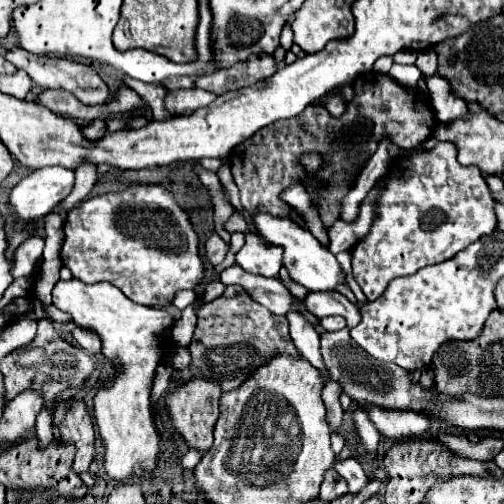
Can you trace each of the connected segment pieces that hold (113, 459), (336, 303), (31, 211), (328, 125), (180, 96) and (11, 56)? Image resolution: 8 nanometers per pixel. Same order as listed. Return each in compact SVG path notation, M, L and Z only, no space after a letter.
M76 277L58 281L52 291L52 301L60 311L68 311L74 323L96 331L102 337L102 353L112 361L120 361L118 377L110 387L104 387L94 397L94 419L102 435L106 453L106 471L110 479L124 483L134 473L134 467L154 469L158 457L158 433L152 419L150 387L156 367L164 353L158 353L158 341L170 339L174 319L166 309L142 307L130 301L118 287L110 283L84 283Z
M310 291L308 297L306 297L306 309L312 315L316 315L318 319L328 317L328 315L342 315L342 317L346 317L350 329L356 327L358 319L360 319L358 305L350 303L344 295L340 295L336 291L332 291L332 293L328 293L328 291L322 291L322 293Z
M46 167L32 171L10 193L10 207L24 221L40 219L72 191L74 171L64 167Z
M370 71L366 75L360 75L354 81L354 101L346 107L346 113L340 119L334 119L324 107L312 107L308 105L298 117L290 121L276 121L274 125L268 125L266 129L260 129L250 141L244 141L230 153L232 161L232 175L240 189L240 199L244 211L230 217L226 223L226 231L232 233L248 233L250 223L246 221L246 213L270 213L278 217L288 217L288 211L292 211L284 201L280 201L280 193L292 185L300 183L300 177L306 177L304 169L300 167L298 159L306 151L318 151L324 153L328 159L328 165L318 171L312 177L318 177L328 183L324 189L312 189L306 185L312 203L320 211L320 219L326 227L338 219L338 201L342 199L342 193L348 193L354 185L352 175L358 175L362 163L370 159L370 155L378 149L380 139L388 135L388 129L404 129L398 125L396 117L402 117L400 113L408 113L408 129L410 129L410 141L412 145L420 145L428 139L428 135L434 131L436 119L430 111L430 103L424 95L420 95L420 89L404 89L396 81L390 79L390 75L382 75L376 71Z
M179 89L170 91L164 99L166 109L170 115L181 115L188 110L196 111L196 109L206 107L216 99L214 93L202 91L202 89Z
M12 47L10 51L6 51L6 61L10 61L16 69L24 69L36 85L40 85L42 89L64 89L70 91L80 103L84 105L100 105L106 103L110 97L110 89L106 87L106 83L98 77L98 73L94 69L90 69L84 63L72 61L72 59L64 59L64 57L50 57L50 55L34 55L28 53L20 47Z

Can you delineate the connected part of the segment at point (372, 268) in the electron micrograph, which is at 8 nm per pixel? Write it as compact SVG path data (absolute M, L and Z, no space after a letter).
M436 143L436 147L430 151L412 153L410 157L392 161L386 173L386 185L382 187L376 199L372 227L368 235L354 247L352 253L354 279L368 297L368 301L376 301L392 279L412 275L426 265L452 259L458 251L466 249L470 243L478 241L482 235L488 235L494 229L496 229L494 199L486 181L482 179L482 171L472 165L470 167L460 165L456 161L454 145Z

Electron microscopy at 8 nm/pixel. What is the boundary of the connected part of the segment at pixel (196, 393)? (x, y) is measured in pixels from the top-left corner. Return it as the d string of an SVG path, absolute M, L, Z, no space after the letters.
M202 377L190 379L188 383L178 385L174 391L170 391L164 399L164 407L166 413L174 425L174 429L180 433L180 437L188 443L188 447L198 449L202 453L206 453L212 445L212 431L214 431L214 423L218 419L218 399L220 399L222 391L220 385L214 381L206 381Z

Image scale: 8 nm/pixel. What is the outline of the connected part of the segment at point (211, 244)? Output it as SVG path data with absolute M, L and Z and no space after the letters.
M212 233L210 237L208 237L208 241L204 243L204 253L206 253L206 259L208 259L208 263L212 265L212 267L216 267L216 265L220 265L222 261L224 261L224 257L226 257L226 253L228 253L228 243L224 243L222 239L220 239L220 235L218 233Z

